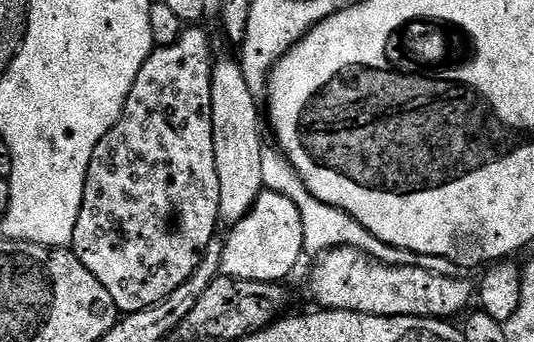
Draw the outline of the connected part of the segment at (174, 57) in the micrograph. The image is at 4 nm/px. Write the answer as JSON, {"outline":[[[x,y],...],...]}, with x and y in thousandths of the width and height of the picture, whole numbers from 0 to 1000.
{"outline":[[[360,73],[339,88],[335,114],[328,126],[300,132],[287,146],[285,161],[266,190],[258,225],[240,275],[240,292],[232,325],[225,333],[225,351],[184,412],[176,436],[176,459],[169,459],[169,482],[161,506],[161,541],[157,544],[157,585],[154,611],[146,623],[146,658],[139,658],[139,693],[131,722],[142,737],[146,763],[191,822],[199,857],[213,868],[213,892],[219,912],[242,921],[266,904],[281,904],[296,892],[333,833],[346,827],[371,787],[371,775],[382,760],[386,728],[393,705],[406,696],[404,652],[414,649],[412,635],[412,556],[408,553],[408,494],[401,471],[401,365],[397,363],[397,199],[401,193],[401,158],[397,161],[397,126],[390,102],[380,91],[380,76]]]}

